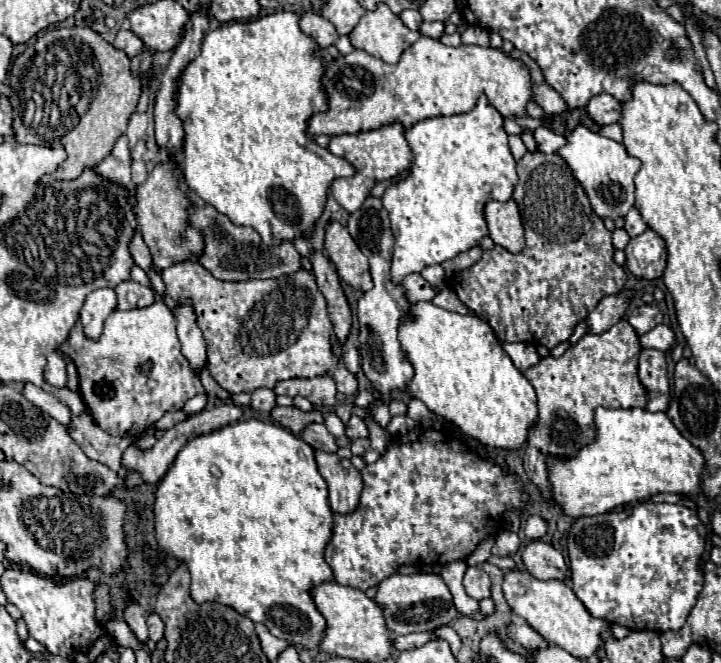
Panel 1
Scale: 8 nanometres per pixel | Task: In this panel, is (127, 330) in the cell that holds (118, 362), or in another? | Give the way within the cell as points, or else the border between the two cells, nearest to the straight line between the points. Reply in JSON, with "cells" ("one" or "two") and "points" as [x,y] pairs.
{"cells":"one","points":[[126,346]]}

